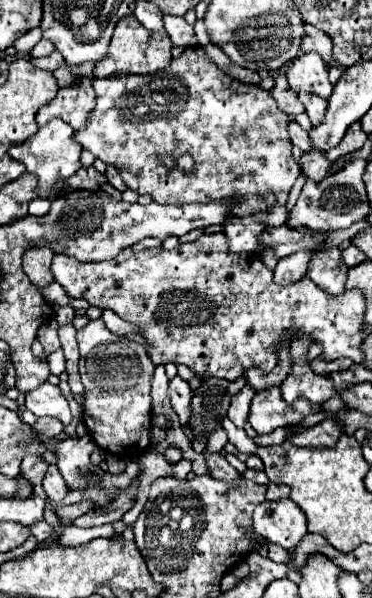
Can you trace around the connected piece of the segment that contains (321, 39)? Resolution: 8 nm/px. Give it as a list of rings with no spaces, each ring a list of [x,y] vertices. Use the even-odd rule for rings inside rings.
[[[305,25],[305,33],[303,33],[303,39],[301,39],[301,51],[303,53],[317,51],[327,65],[333,61],[333,57],[331,57],[331,37],[327,37],[327,33],[323,33],[323,31],[319,31],[311,25]]]

